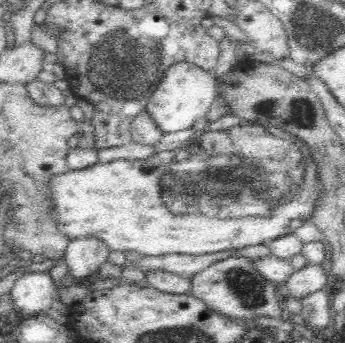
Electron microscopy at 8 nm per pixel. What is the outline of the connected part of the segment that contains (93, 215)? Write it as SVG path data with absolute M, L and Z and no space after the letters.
M224 115L218 122L202 123L199 126L200 139L191 145L181 148L177 151L163 152L158 151L155 156L144 160L129 161L124 159L114 160L107 163L98 163L90 168L82 170L70 170L64 176L56 176L52 180L54 185L54 197L58 203L58 215L60 215L60 227L64 233L68 233L70 238L79 237L80 235L94 234L104 238L108 243L110 250L127 252L135 250L146 255L159 254L188 254L188 255L208 255L222 252L230 252L231 249L244 248L246 246L264 245L267 242L288 236L295 233L298 228L302 228L306 222L311 222L314 212L318 206L324 202L326 196L326 183L320 171L320 163L310 152L310 147L299 137L291 138L288 131L272 126L263 125L256 122L247 122L228 128L228 116Z

